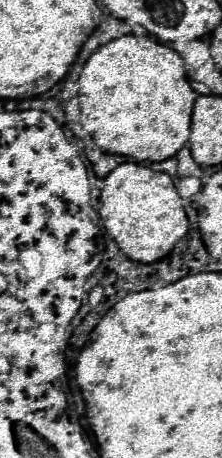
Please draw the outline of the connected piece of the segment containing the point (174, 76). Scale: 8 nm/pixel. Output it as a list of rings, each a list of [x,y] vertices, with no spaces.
[[[116,37],[102,47],[98,47],[82,67],[78,79],[78,99],[82,121],[86,123],[88,137],[96,141],[106,153],[134,158],[143,164],[161,162],[174,157],[190,137],[190,111],[194,101],[194,91],[188,87],[182,57],[156,43],[152,37]]]

